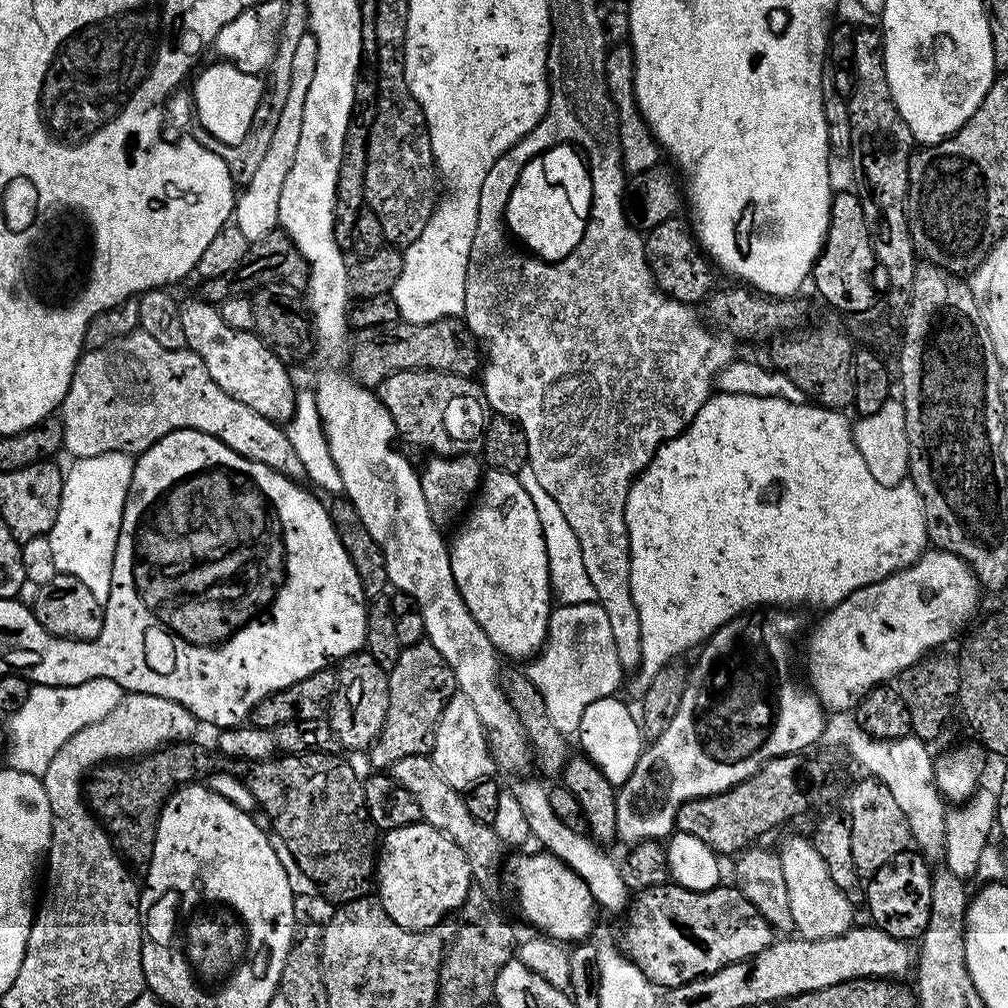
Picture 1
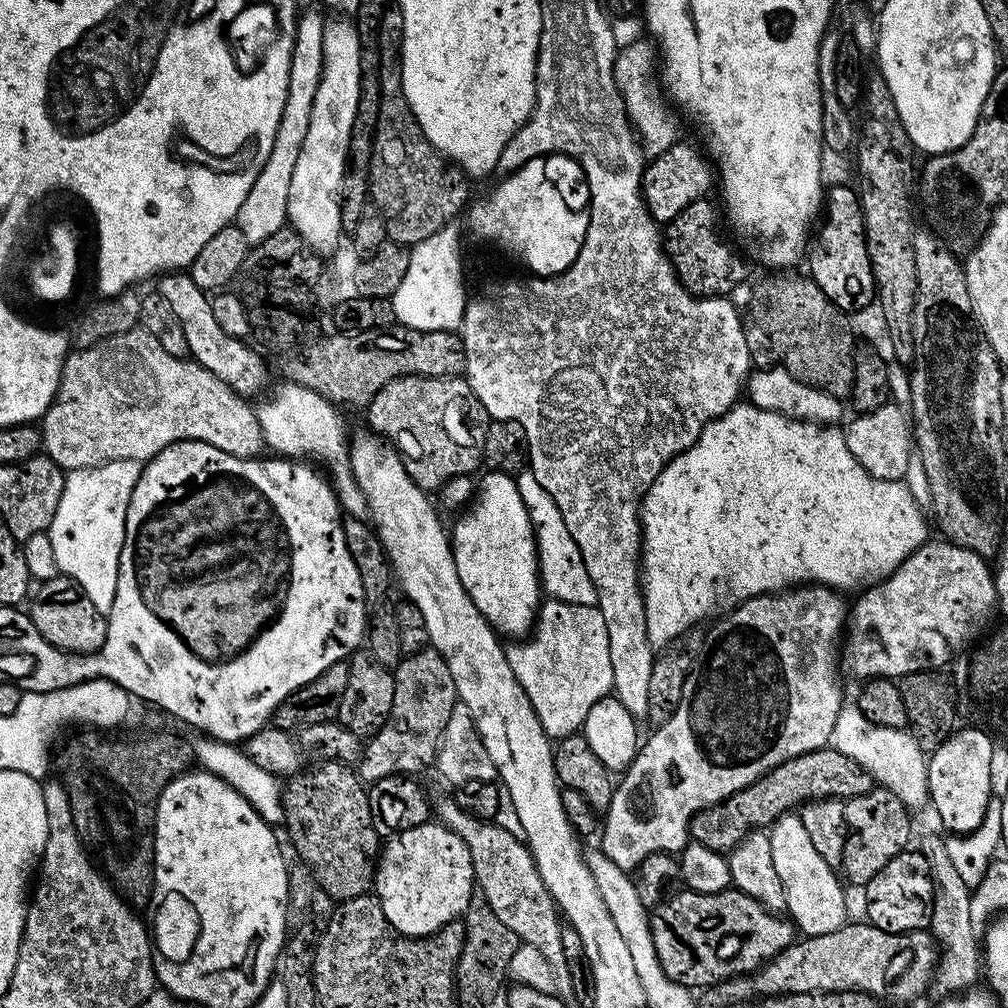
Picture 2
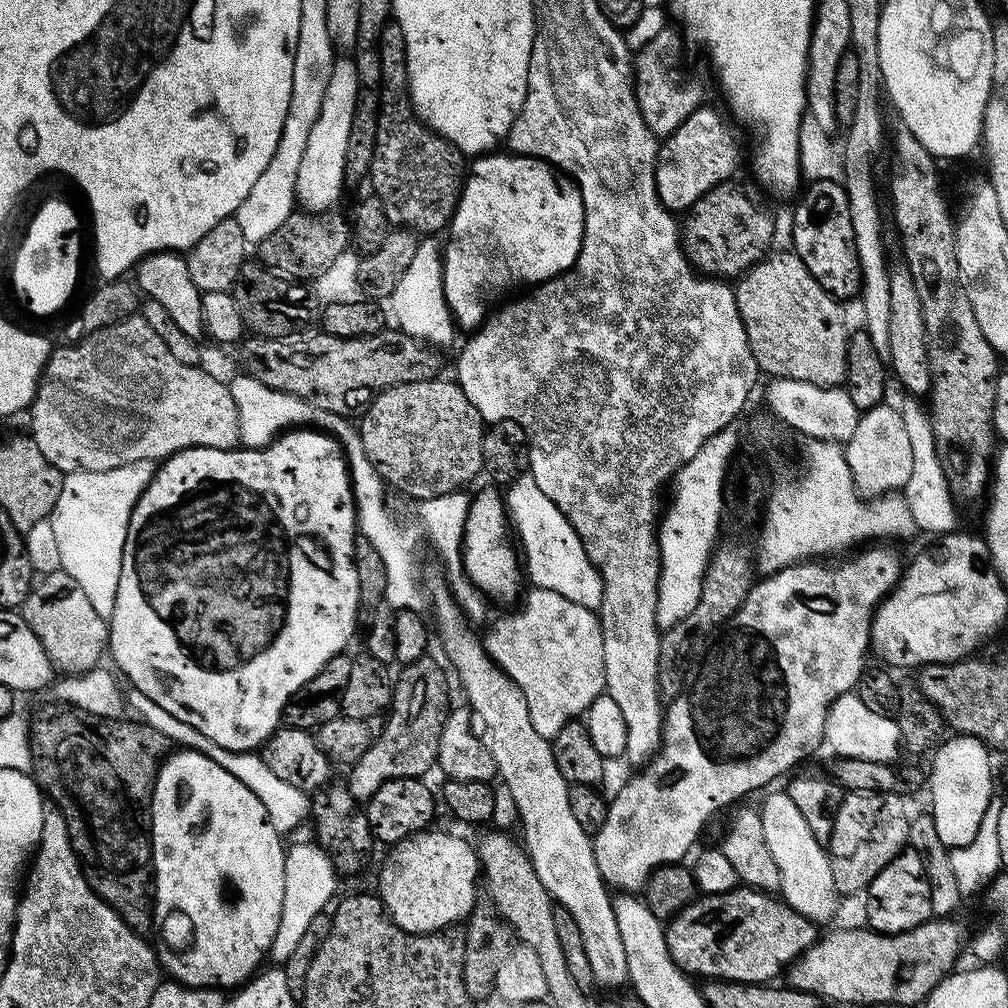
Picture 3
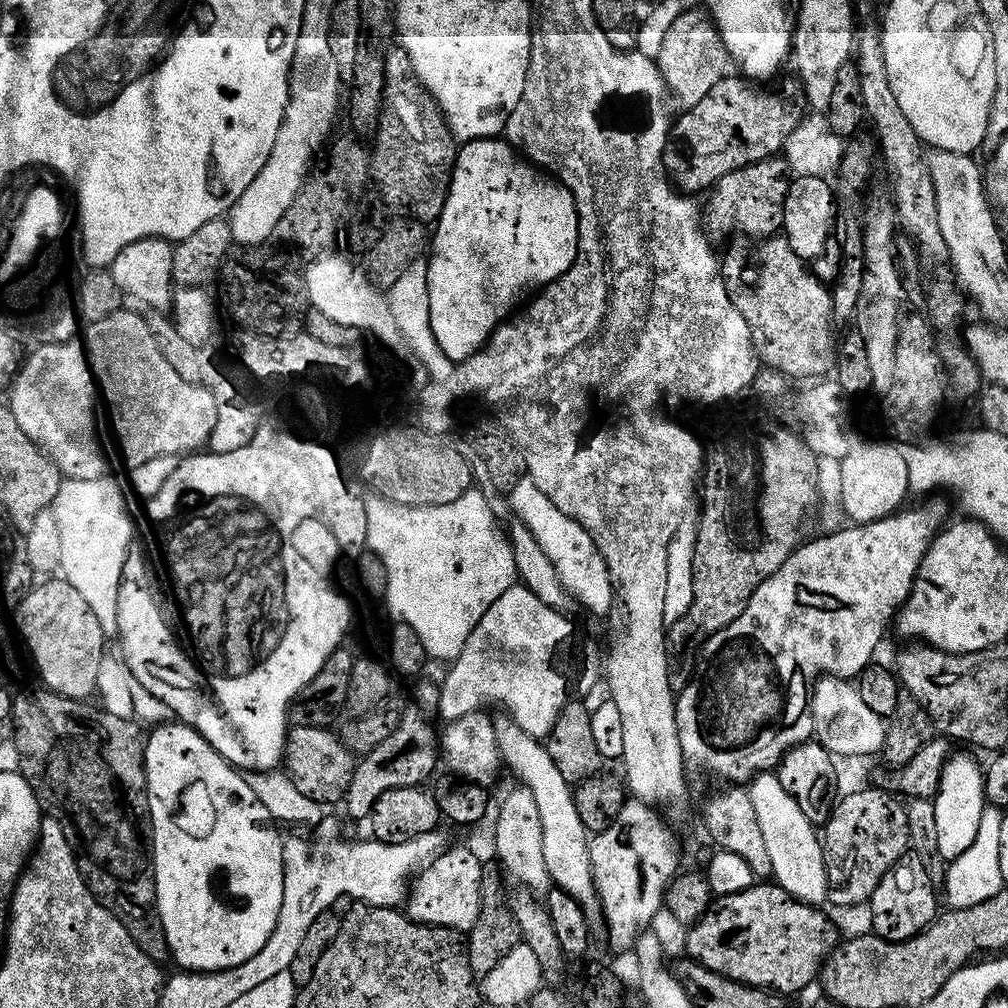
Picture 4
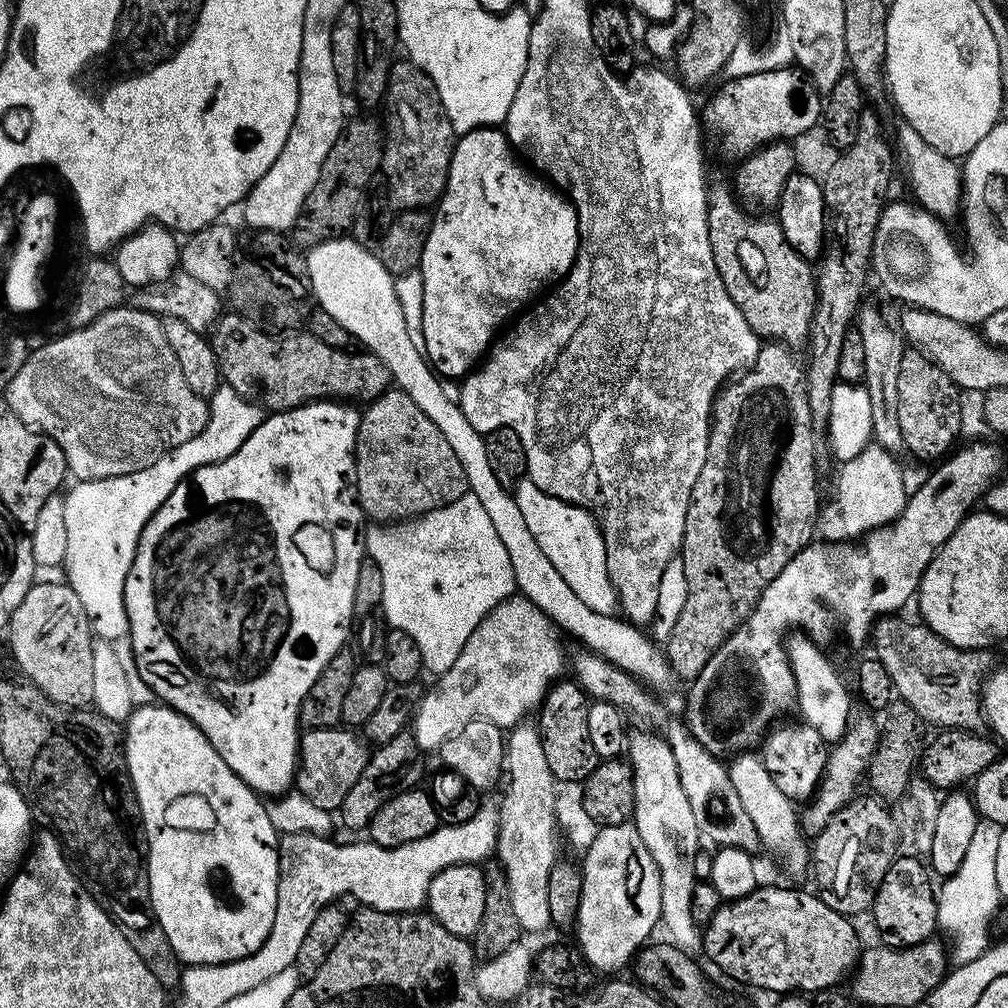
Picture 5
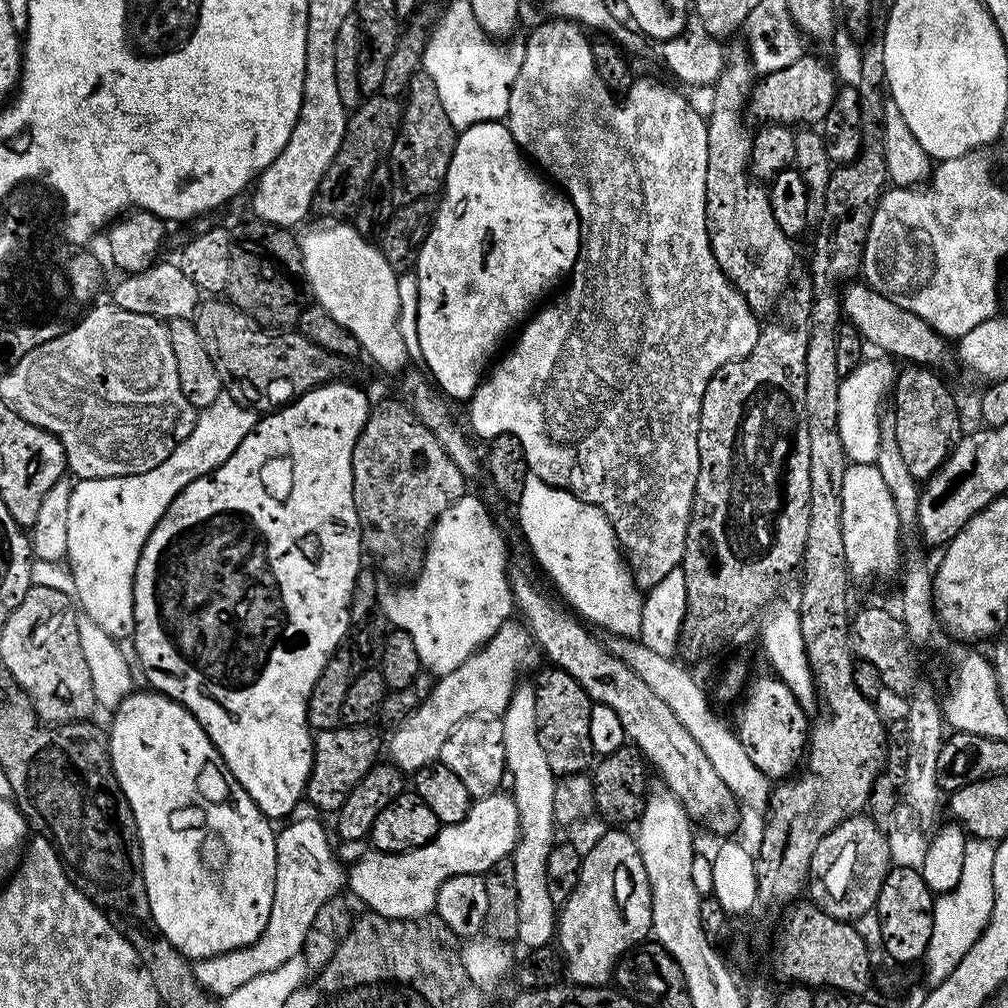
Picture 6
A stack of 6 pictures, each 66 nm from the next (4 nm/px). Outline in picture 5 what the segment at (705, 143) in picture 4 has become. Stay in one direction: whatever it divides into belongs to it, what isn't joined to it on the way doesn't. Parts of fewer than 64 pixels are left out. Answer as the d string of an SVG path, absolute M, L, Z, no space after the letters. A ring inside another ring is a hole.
M796 66L766 70L725 80L702 108L705 129L720 135L720 148L739 162L774 140L792 142L815 129L822 120L822 93Z

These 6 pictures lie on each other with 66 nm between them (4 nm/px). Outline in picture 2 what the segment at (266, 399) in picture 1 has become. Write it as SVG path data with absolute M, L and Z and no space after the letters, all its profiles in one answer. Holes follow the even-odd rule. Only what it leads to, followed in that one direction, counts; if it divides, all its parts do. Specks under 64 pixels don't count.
M173 270L161 275L158 283L160 296L166 298L170 310L174 310L178 322L182 322L191 359L210 370L210 374L226 382L226 386L233 388L242 397L252 398L255 392L260 392L267 386L268 368L264 365L263 358L251 348L251 343L226 334L226 330L218 326L209 293L194 283L187 271Z

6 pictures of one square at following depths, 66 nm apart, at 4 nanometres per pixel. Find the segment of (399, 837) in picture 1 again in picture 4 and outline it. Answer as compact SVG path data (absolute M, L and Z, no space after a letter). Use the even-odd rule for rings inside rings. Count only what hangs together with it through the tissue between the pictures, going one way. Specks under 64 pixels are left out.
M445 847L440 855L432 859L429 864L423 865L415 873L414 879L406 892L406 914L420 924L437 924L443 928L451 928L454 932L467 934L478 922L481 882L482 860L479 860L468 848Z

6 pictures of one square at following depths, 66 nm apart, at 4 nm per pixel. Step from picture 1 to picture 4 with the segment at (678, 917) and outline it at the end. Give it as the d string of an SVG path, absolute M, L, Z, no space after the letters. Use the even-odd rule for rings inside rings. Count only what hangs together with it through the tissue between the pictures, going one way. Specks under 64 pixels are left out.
M754 882L746 890L716 896L687 932L684 948L691 959L726 978L749 984L752 988L766 988L777 994L800 992L811 980L813 983L838 943L837 930L827 911L792 897L775 882Z

